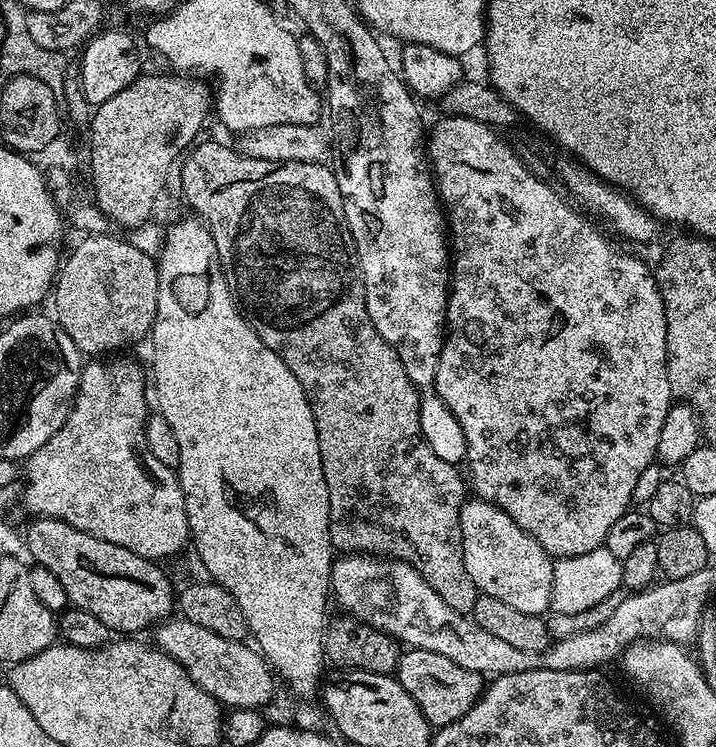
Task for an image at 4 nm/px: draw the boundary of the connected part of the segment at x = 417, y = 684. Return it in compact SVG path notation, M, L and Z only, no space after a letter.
M418 646L409 647L401 655L394 675L406 690L406 694L410 694L414 702L418 702L422 714L433 729L462 718L462 714L466 714L480 699L480 694L486 687L485 677L481 673L466 670L458 666L458 662L450 662L450 658L442 658L442 654L434 654Z

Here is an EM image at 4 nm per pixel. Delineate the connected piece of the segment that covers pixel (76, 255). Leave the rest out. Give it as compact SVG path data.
M111 233L87 235L82 238L82 242L71 252L70 256L65 257L57 273L52 291L52 303L54 302L54 310L52 310L54 318L60 328L66 330L66 334L70 334L71 340L76 348L83 354L104 354L118 348L122 348L128 344L132 344L151 333L154 318L157 316L157 300L158 300L158 278L156 260L144 254L142 250L138 250L127 239L112 236Z

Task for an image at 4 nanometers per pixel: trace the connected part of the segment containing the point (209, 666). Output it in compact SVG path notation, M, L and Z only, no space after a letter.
M176 619L161 623L155 629L155 632L157 631L156 640L154 639L155 647L175 658L202 691L210 694L221 706L227 706L229 709L260 710L265 707L263 704L271 702L272 691L275 690L277 681L268 661L255 647L247 648L246 643L239 640L219 637L213 631L195 625L190 620Z

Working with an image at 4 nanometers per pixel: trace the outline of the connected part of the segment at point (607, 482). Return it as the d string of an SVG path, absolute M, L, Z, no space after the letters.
M445 115L442 120L438 121L433 128L430 128L430 135L426 140L426 155L430 161L430 171L434 177L434 183L440 198L441 205L446 213L447 223L450 225L450 248L454 253L454 259L450 264L450 287L448 289L448 314L446 317L446 335L444 337L444 345L440 351L438 358L438 366L436 367L436 393L444 400L445 406L450 410L450 414L454 414L454 418L458 418L458 426L462 426L462 434L466 434L466 468L472 471L472 480L470 476L470 484L476 487L475 495L481 500L489 500L492 504L497 504L499 508L506 514L510 514L510 518L514 518L514 522L518 522L518 526L522 526L522 530L526 530L526 534L533 536L548 555L553 558L561 556L577 556L578 554L590 554L590 550L604 547L604 539L606 534L610 534L610 526L614 526L614 522L618 522L618 518L622 518L622 514L626 514L630 510L633 503L632 495L637 485L638 478L641 477L643 470L653 464L656 460L656 451L658 450L658 434L662 434L662 422L666 422L666 414L668 409L674 403L672 387L670 386L670 378L668 377L668 355L666 354L666 314L664 313L664 299L656 285L655 275L647 268L642 261L636 256L627 256L624 252L612 248L612 244L587 220L587 215L579 216L570 205L569 201L563 195L559 196L554 189L547 183L547 179L535 176L528 165L524 163L521 153L515 152L502 137L499 131L487 124L478 122L472 117L449 116Z

